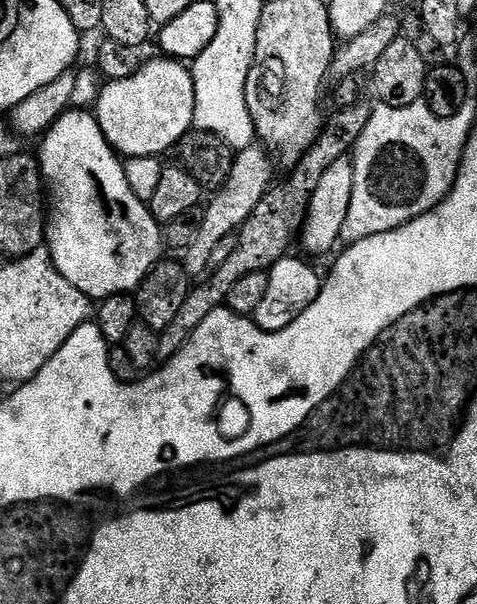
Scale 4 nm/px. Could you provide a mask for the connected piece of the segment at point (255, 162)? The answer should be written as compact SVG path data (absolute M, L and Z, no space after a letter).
M257 145L248 147L245 151L236 152L233 168L230 169L230 175L227 177L226 183L214 192L209 205L206 204L204 208L205 215L200 228L195 233L191 245L185 247L182 254L182 266L191 279L202 278L208 272L211 250L215 249L219 242L223 241L223 238L236 234L247 217L255 211L255 206L259 205L259 201L266 195L275 179L269 172L268 158L270 159L270 156Z

